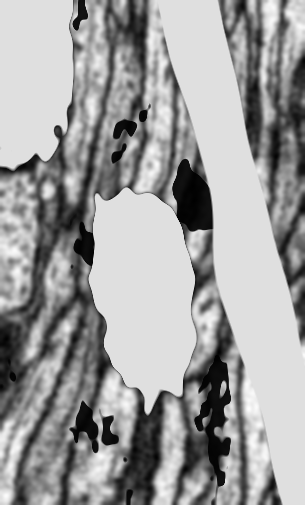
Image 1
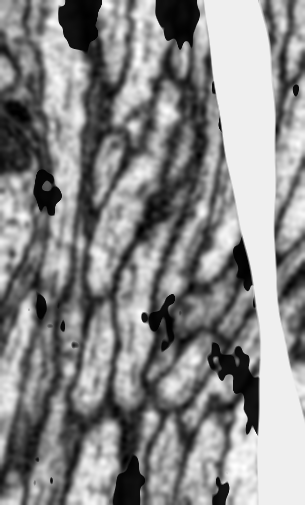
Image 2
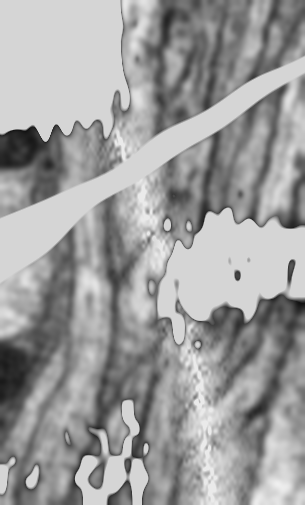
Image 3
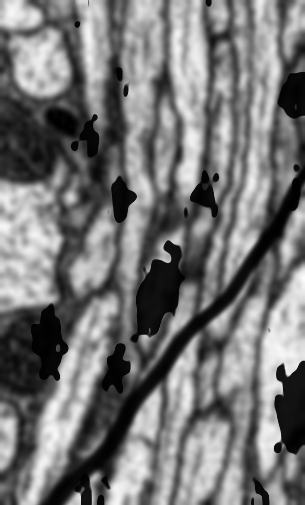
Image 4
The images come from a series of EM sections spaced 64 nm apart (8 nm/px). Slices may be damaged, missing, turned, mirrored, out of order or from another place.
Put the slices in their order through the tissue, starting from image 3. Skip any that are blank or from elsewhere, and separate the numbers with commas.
3, 2, 1, 4

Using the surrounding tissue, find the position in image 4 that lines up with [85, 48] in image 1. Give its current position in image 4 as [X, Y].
[92, 44]

